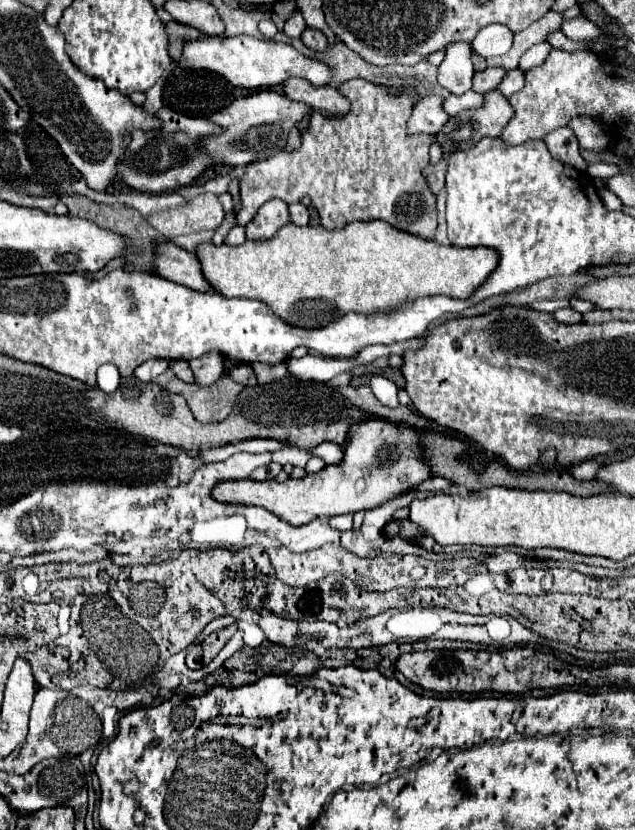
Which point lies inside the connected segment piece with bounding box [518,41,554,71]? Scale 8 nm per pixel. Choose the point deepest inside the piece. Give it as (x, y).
(535, 55)

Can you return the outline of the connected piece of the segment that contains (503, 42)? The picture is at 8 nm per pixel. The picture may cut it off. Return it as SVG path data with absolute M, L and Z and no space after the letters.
M506 25L484 27L472 41L472 49L482 57L504 55L512 47L512 31Z

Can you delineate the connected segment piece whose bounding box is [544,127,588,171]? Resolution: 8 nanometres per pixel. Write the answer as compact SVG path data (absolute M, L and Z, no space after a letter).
M568 127L556 129L552 133L548 133L544 137L544 143L550 151L550 155L558 161L568 163L570 167L578 169L578 171L586 171L586 161L580 157L580 149L578 149L578 141L574 137L574 133Z

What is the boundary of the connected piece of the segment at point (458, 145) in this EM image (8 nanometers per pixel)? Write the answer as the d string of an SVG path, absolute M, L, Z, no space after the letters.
M488 91L486 107L482 107L482 111L462 111L454 115L434 139L444 155L468 151L482 137L498 137L512 115L514 111L508 105L508 99L500 91Z

